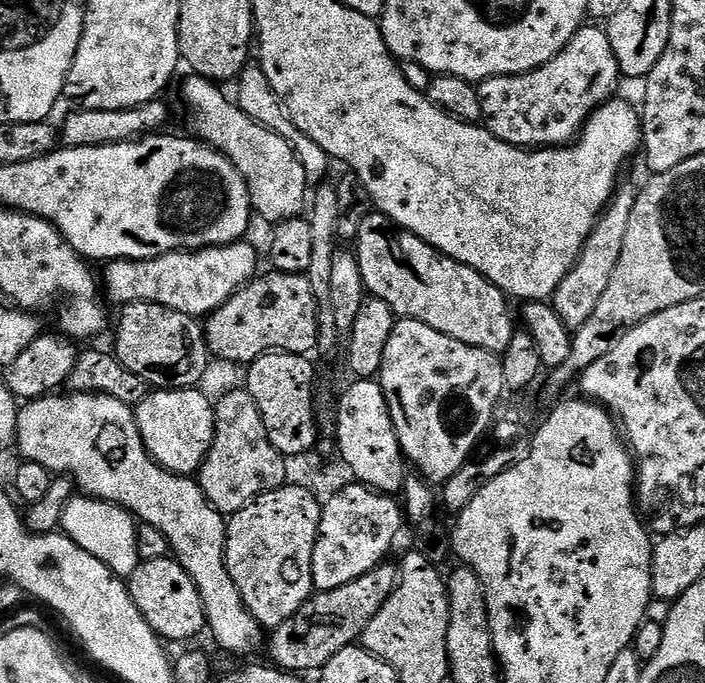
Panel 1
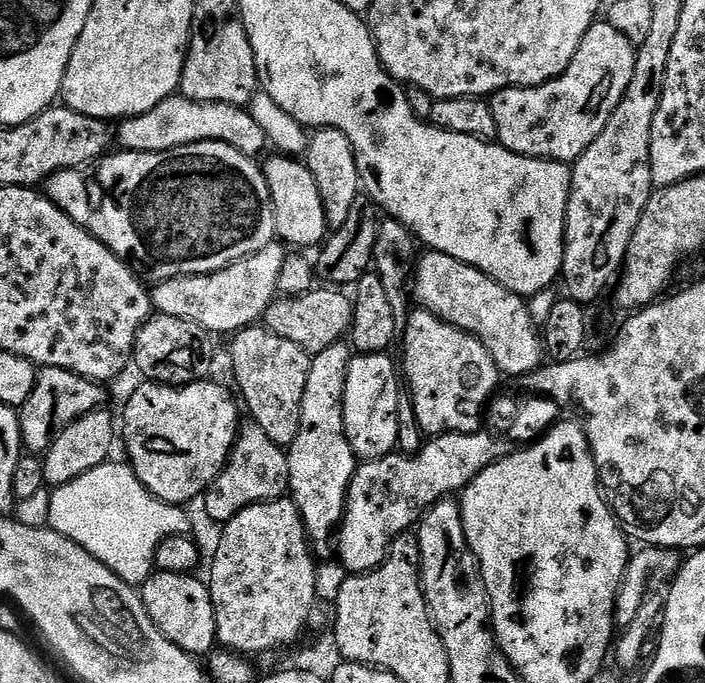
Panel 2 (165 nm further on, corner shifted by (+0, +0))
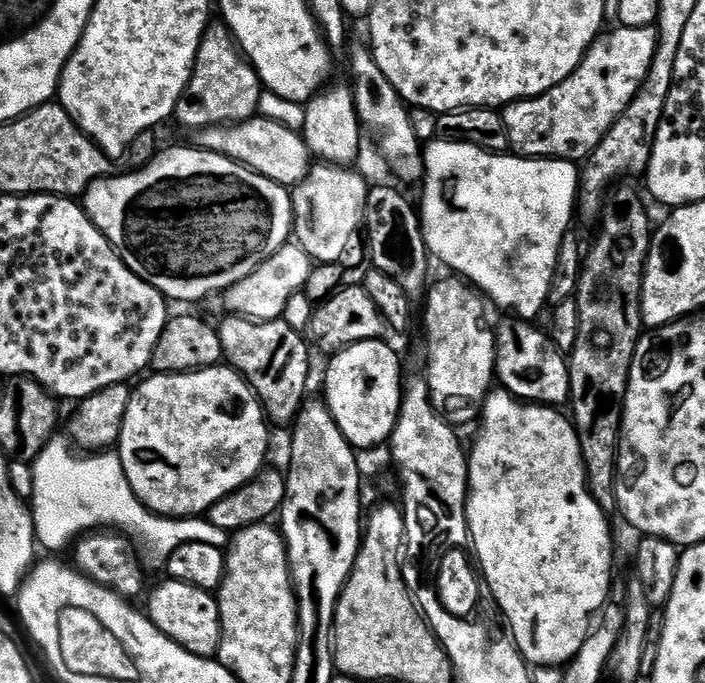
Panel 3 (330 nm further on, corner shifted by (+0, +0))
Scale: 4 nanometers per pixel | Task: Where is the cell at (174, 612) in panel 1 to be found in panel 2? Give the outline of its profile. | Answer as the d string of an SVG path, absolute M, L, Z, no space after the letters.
M153 571L152 576L142 586L144 609L150 614L154 626L174 646L188 653L193 658L211 653L217 647L216 619L212 596L208 585L199 575L183 576Z

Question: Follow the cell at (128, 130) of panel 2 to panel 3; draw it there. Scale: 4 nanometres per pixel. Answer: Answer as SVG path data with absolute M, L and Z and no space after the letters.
M259 114L251 120L241 120L238 124L215 124L209 128L197 128L194 136L195 147L222 154L285 186L299 184L310 167L310 153L304 145L303 135L294 130L286 130L286 126Z

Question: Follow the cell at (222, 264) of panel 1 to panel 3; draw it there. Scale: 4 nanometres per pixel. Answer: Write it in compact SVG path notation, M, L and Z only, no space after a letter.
M289 242L280 247L258 270L254 270L242 282L230 286L222 294L224 300L224 312L237 318L245 320L255 320L263 322L266 320L281 319L286 310L286 302L296 292L303 292L306 282L310 278L314 267L311 256L306 254L306 250L301 244Z

